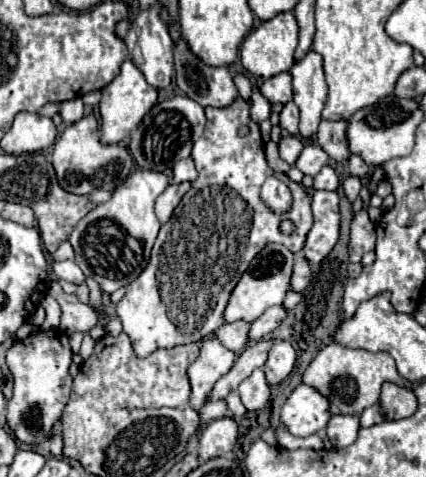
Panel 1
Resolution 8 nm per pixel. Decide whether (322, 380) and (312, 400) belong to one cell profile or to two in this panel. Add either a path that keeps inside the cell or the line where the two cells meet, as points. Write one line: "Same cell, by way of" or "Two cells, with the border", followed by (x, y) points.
Two cells, with the border (300, 381), (307, 384), (307, 386), (316, 388), (325, 398), (328, 398), (332, 415)

